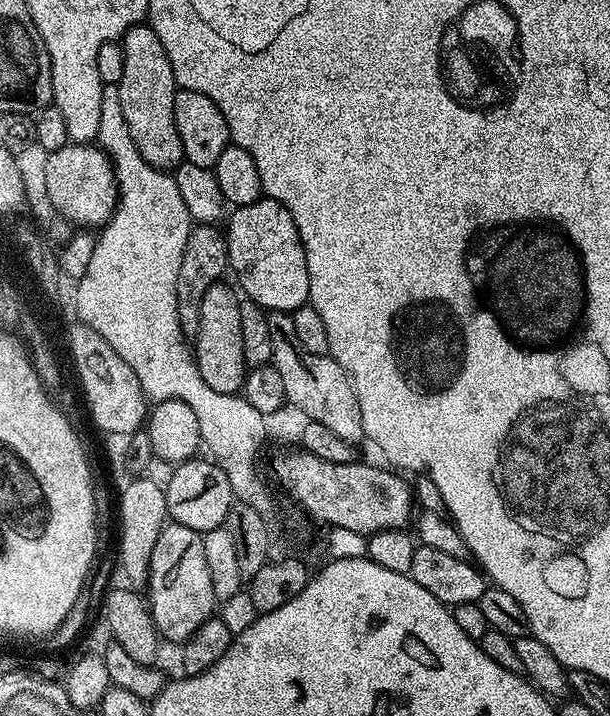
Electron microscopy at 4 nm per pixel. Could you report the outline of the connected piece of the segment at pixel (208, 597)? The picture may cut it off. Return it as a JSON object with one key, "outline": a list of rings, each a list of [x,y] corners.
{"outline":[[[175,522],[169,523],[158,538],[148,563],[146,581],[148,609],[165,641],[189,640],[218,607],[214,585],[210,582],[210,566],[206,564],[206,550],[201,533]]]}

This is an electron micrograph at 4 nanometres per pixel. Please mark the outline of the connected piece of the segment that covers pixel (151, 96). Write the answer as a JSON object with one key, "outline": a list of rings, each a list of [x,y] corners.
{"outline":[[[141,22],[133,26],[122,37],[122,47],[126,58],[126,70],[119,82],[122,115],[126,118],[126,126],[130,130],[130,138],[134,138],[134,146],[138,146],[138,154],[150,166],[165,170],[175,169],[184,160],[182,138],[178,138],[178,126],[174,126],[174,98],[178,85],[174,78],[174,70],[170,66],[170,58],[166,58],[166,50],[147,23]]]}

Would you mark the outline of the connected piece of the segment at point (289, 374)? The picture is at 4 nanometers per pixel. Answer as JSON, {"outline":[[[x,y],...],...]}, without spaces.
{"outline":[[[268,312],[268,321],[270,342],[274,346],[271,364],[282,377],[288,403],[298,406],[310,420],[334,430],[338,438],[354,446],[359,445],[359,440],[365,439],[362,410],[346,370],[330,354],[310,354],[310,350],[305,350],[302,342],[298,342],[298,334],[294,331],[294,322],[289,313]]]}

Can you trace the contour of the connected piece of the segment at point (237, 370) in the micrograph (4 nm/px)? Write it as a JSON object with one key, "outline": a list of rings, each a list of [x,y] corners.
{"outline":[[[218,282],[206,290],[198,314],[198,334],[194,337],[194,355],[198,374],[206,381],[206,386],[218,390],[218,394],[237,395],[244,387],[246,365],[242,354],[242,314],[241,297],[235,287],[227,288],[227,283]]]}

